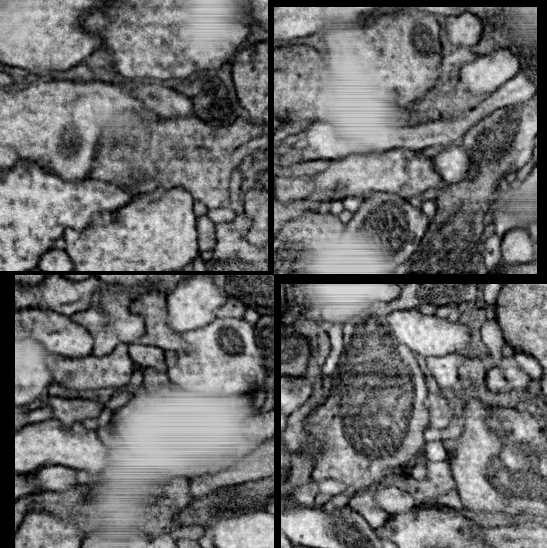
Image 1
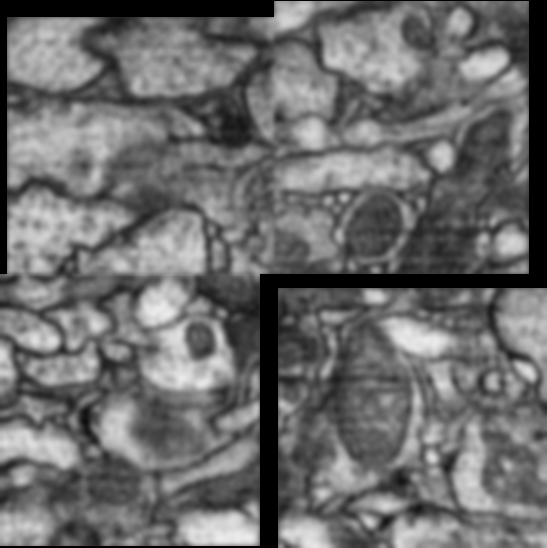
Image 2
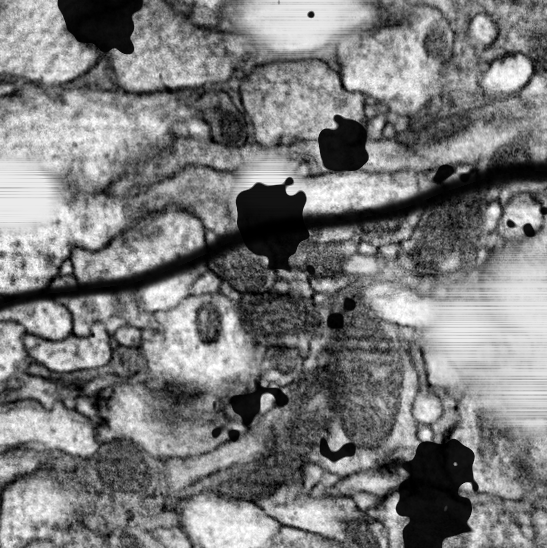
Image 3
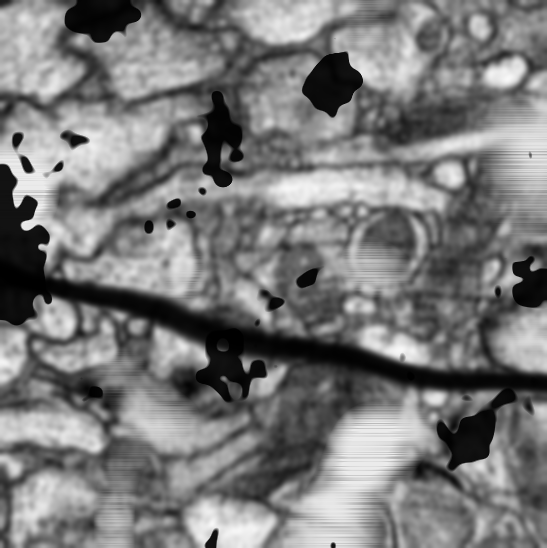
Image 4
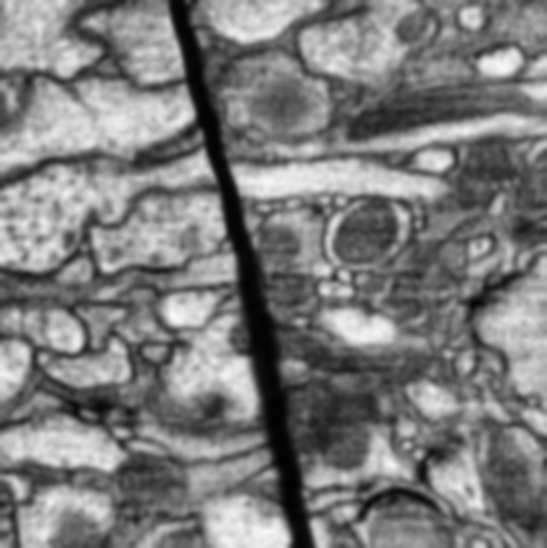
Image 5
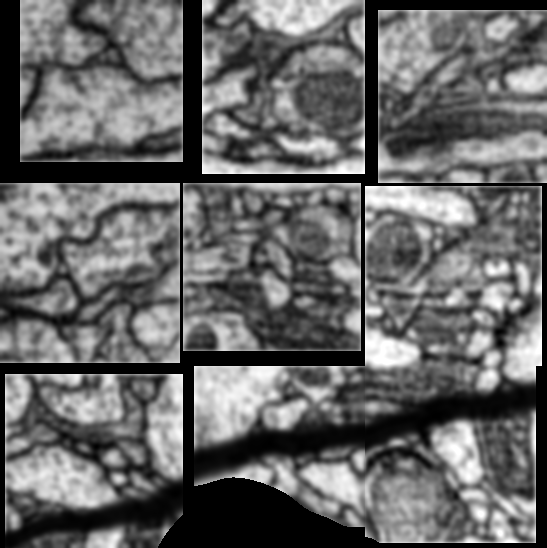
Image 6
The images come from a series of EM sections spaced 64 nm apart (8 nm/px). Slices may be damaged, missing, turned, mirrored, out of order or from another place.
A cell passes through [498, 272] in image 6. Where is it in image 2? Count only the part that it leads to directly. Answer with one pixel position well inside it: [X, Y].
[483, 241]

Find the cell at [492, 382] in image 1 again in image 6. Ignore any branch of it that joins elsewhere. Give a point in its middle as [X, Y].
[488, 383]

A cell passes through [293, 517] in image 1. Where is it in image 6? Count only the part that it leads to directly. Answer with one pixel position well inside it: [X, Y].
[339, 482]

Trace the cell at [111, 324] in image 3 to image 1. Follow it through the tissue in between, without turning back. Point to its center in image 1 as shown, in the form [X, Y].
[153, 306]

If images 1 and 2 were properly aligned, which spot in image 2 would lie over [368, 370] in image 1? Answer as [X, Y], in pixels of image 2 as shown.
[365, 374]

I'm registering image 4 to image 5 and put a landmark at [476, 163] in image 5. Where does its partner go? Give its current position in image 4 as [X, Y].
[484, 180]

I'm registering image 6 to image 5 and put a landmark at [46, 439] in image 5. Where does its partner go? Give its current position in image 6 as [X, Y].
[45, 473]

